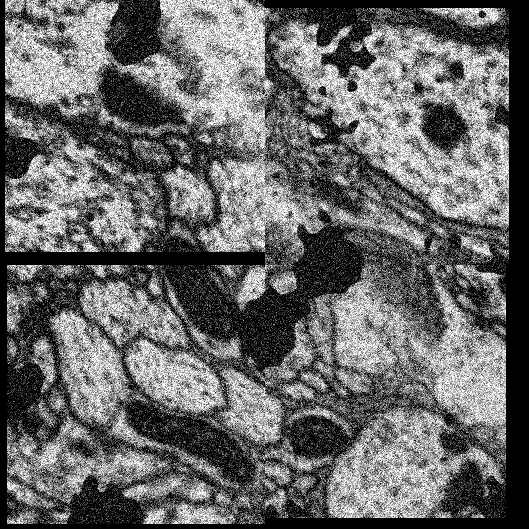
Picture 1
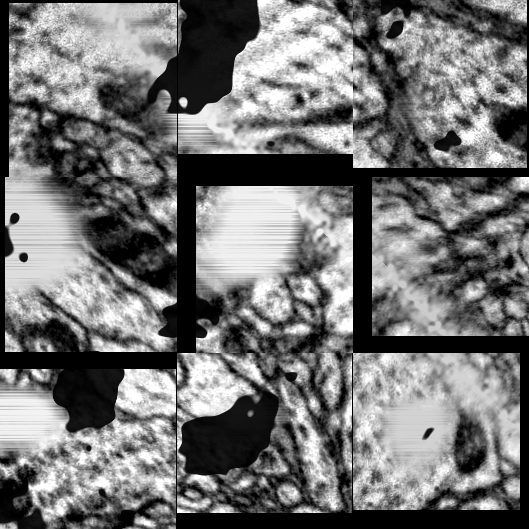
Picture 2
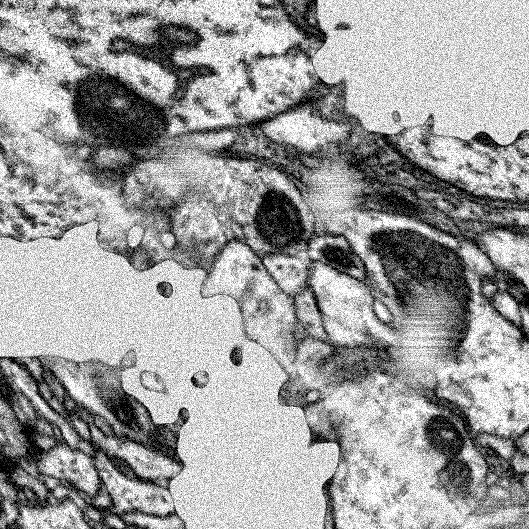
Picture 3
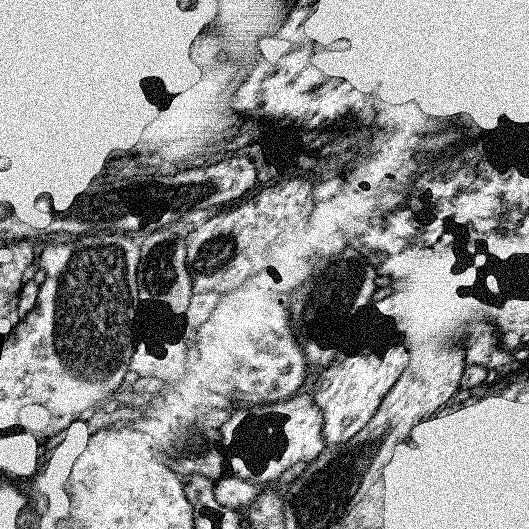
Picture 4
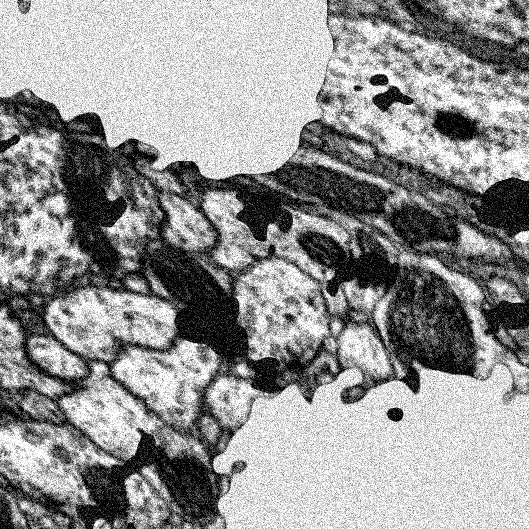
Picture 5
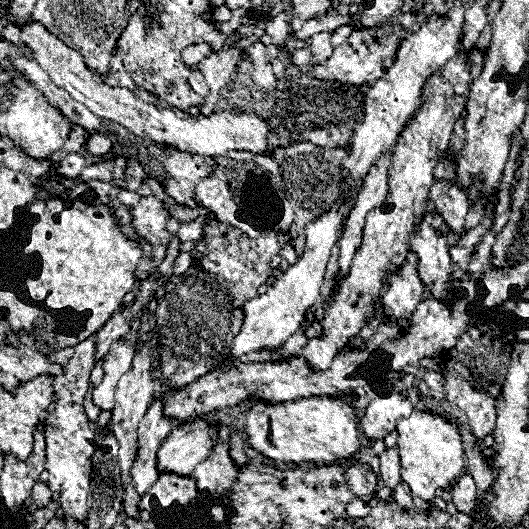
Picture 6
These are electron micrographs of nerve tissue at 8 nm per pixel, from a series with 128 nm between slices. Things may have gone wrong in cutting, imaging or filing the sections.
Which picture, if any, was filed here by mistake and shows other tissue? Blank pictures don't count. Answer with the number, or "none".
6

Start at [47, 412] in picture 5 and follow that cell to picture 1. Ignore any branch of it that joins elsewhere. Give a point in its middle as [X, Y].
[56, 396]

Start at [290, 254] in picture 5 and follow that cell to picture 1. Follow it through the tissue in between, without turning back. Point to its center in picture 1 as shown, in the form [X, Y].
[250, 205]

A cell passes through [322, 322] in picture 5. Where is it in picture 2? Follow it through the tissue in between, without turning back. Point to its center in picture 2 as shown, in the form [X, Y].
[268, 292]

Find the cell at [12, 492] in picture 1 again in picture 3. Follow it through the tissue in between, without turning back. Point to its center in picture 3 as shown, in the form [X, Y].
[104, 501]

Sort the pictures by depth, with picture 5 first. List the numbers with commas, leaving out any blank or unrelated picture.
5, 4, 1, 3, 2

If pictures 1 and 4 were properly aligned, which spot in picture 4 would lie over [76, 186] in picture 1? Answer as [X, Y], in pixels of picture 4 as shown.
[467, 203]

